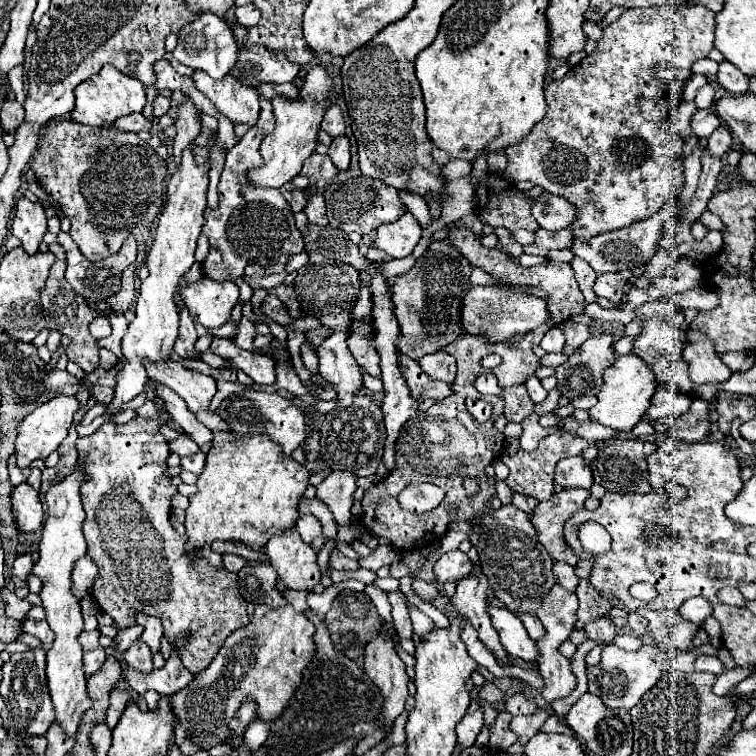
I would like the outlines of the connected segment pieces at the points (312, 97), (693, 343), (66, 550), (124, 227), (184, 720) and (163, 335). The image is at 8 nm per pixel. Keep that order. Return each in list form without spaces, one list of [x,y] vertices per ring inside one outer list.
[[[314,65],[308,75],[304,85],[300,87],[300,93],[296,99],[288,99],[284,95],[278,95],[272,99],[274,115],[276,115],[276,127],[270,135],[264,137],[260,145],[260,155],[264,157],[264,165],[256,171],[250,173],[250,179],[254,185],[260,187],[282,187],[284,183],[292,181],[294,175],[300,173],[304,161],[314,153],[314,147],[318,143],[316,135],[320,131],[322,117],[328,109],[328,97],[332,91],[332,77],[326,67]]]
[[[684,327],[684,361],[688,363],[688,373],[694,383],[718,383],[726,381],[732,371],[720,361],[714,343],[698,329]]]
[[[76,463],[72,467],[72,473],[64,477],[64,481],[52,485],[46,493],[46,505],[48,505],[48,519],[42,527],[42,539],[40,539],[40,559],[36,561],[32,573],[42,579],[42,607],[46,611],[46,621],[56,633],[56,641],[52,649],[46,653],[46,679],[50,697],[56,711],[56,721],[62,723],[66,733],[76,735],[78,725],[84,717],[84,713],[92,707],[92,699],[86,689],[86,673],[82,663],[82,647],[78,643],[78,635],[82,633],[82,611],[80,611],[80,599],[72,593],[72,569],[76,561],[86,553],[86,539],[82,533],[82,525],[86,519],[86,511],[80,497],[80,485],[88,481],[88,475],[84,469]]]
[[[52,121],[44,127],[38,149],[32,157],[32,171],[36,173],[36,181],[58,199],[62,213],[70,219],[70,237],[80,247],[82,255],[88,261],[102,261],[116,253],[128,235],[134,235],[138,241],[138,257],[136,261],[124,269],[122,287],[118,293],[108,297],[108,305],[114,313],[124,313],[130,309],[136,289],[136,269],[146,257],[146,247],[150,239],[150,229],[154,219],[162,211],[164,205],[164,177],[166,177],[166,161],[132,131],[118,131],[114,127],[92,129],[88,125],[76,121]]]
[[[284,589],[280,593],[286,599],[286,605],[278,609],[266,603],[256,605],[250,623],[236,629],[226,639],[210,667],[196,675],[188,689],[172,695],[172,711],[188,731],[188,737],[200,747],[210,749],[224,741],[228,721],[232,719],[232,713],[236,713],[236,705],[240,705],[240,701],[252,697],[258,705],[258,719],[276,719],[300,685],[302,673],[316,653],[316,627],[306,615],[310,611],[306,603],[310,591]]]
[[[186,149],[182,153],[180,169],[170,179],[168,201],[164,211],[158,217],[156,235],[146,257],[150,275],[140,285],[140,295],[136,301],[136,319],[130,323],[128,333],[122,339],[124,363],[120,363],[120,373],[116,377],[114,399],[106,405],[104,415],[108,417],[118,415],[122,411],[122,405],[130,403],[136,395],[146,393],[146,383],[150,379],[144,369],[144,359],[150,359],[152,363],[170,361],[170,353],[178,333],[178,309],[174,303],[174,293],[176,293],[176,285],[194,263],[196,239],[204,223],[202,211],[206,207],[206,189],[208,189],[208,167],[196,165],[190,149]]]

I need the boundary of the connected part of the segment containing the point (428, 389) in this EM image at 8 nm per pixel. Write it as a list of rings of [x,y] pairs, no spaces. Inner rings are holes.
[[[400,355],[400,367],[404,369],[404,377],[408,381],[408,389],[412,391],[412,397],[416,397],[418,401],[420,399],[434,399],[434,401],[442,401],[444,397],[450,397],[452,395],[452,387],[444,381],[436,381],[436,379],[430,379],[416,361],[412,361],[410,357],[404,357]]]

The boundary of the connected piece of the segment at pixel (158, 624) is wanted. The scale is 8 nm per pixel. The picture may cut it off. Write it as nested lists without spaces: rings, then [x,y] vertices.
[[[138,611],[138,613],[136,613],[136,621],[138,621],[138,625],[144,627],[142,641],[156,653],[156,651],[160,649],[160,637],[162,637],[162,633],[164,633],[162,621],[156,619],[156,617],[146,615],[144,611]]]

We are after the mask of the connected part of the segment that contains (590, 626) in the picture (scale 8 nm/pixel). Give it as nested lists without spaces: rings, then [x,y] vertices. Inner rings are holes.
[[[598,617],[590,623],[584,625],[584,631],[588,635],[588,639],[594,639],[594,641],[600,641],[602,645],[608,645],[612,643],[614,635],[616,635],[616,627],[612,625],[610,617]]]

